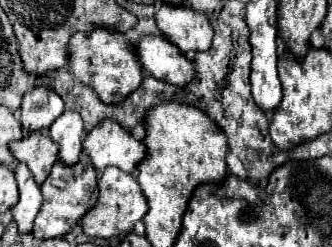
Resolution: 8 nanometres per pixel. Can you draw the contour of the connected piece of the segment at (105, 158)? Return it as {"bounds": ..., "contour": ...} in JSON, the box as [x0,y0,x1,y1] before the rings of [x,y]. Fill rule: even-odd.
{"bounds":[83,119,145,173],"contour":[[[105,119],[99,127],[87,133],[83,153],[91,159],[97,171],[103,171],[105,167],[119,167],[121,171],[131,173],[145,157],[145,145],[113,119]]]}

